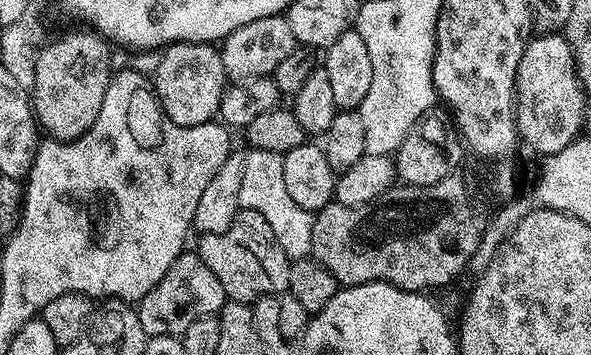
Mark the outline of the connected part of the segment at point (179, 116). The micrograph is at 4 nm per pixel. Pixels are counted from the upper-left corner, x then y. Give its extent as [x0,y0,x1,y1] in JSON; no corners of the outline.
[154,43,226,127]

